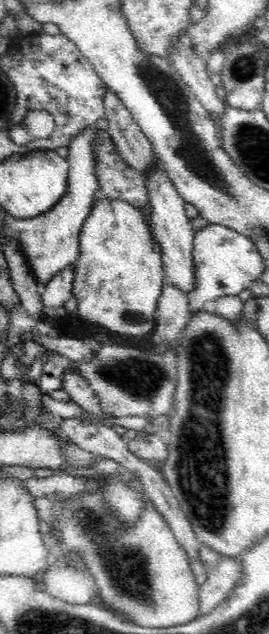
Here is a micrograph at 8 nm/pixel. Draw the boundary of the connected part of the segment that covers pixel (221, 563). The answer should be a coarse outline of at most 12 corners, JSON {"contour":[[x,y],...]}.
{"contour":[[202,543],[207,574],[199,586],[200,614],[229,596],[243,574],[240,558]]}

